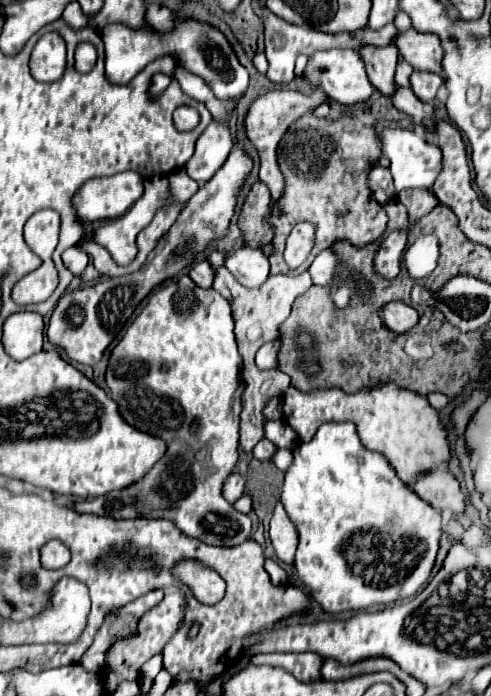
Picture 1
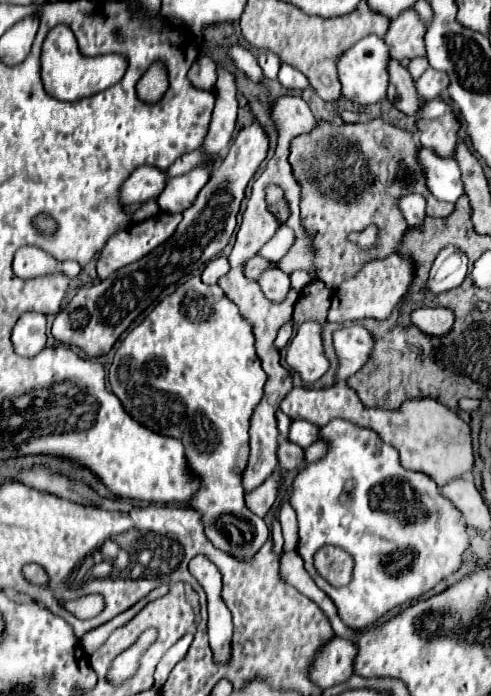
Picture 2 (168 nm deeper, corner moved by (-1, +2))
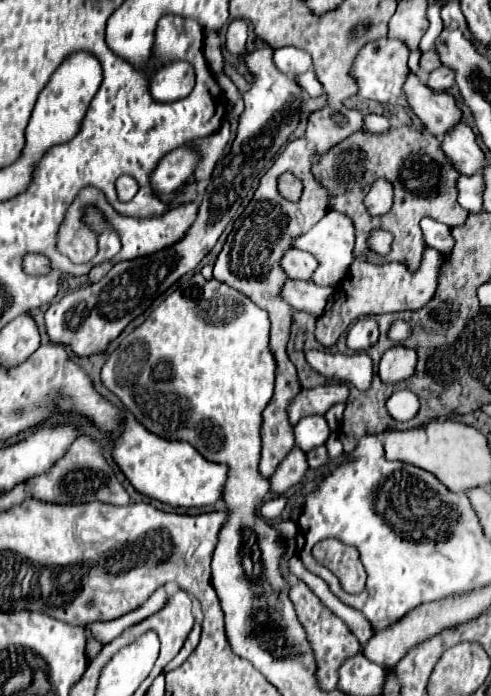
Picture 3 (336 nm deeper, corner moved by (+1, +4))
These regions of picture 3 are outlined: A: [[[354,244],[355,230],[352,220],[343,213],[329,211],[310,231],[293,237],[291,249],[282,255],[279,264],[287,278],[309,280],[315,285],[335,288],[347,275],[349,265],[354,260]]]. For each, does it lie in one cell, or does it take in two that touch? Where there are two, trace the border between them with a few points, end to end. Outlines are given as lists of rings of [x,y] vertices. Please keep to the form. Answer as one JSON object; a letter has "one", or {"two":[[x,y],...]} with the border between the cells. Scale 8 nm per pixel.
{"A":{"two":[[291,248],[306,250],[316,261],[317,267],[312,272],[309,280]]}}

